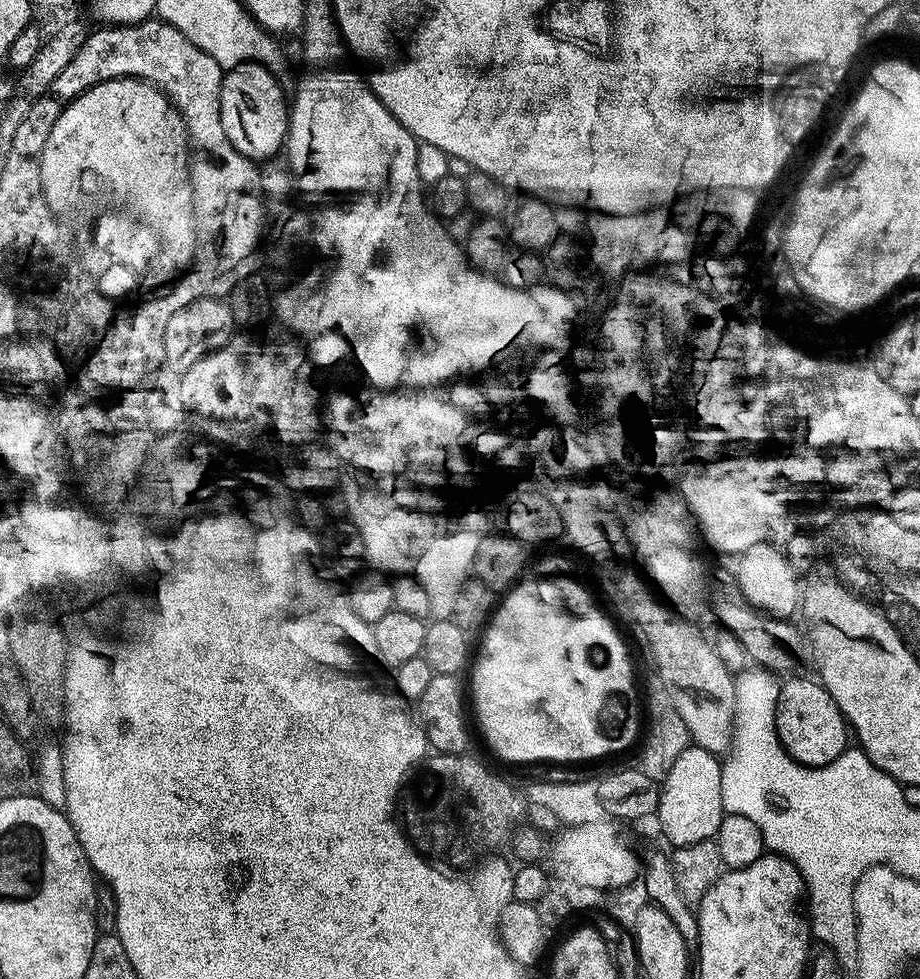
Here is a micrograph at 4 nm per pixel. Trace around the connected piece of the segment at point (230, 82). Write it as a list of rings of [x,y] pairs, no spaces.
[[[242,64],[225,71],[220,95],[222,128],[228,141],[247,160],[263,162],[279,157],[288,139],[290,100],[274,74],[261,64]]]

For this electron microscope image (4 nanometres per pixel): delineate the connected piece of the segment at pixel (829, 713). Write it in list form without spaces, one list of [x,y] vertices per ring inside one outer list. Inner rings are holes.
[[[796,676],[793,680],[785,679],[781,683],[776,699],[776,733],[788,756],[811,768],[834,762],[834,758],[844,753],[850,744],[848,721],[840,713],[834,698],[816,678],[803,680]]]

